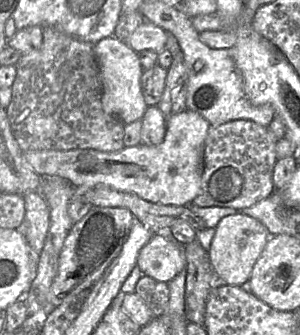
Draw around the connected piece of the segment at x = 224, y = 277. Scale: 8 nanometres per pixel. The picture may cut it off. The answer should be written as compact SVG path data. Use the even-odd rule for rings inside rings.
M242 213L222 218L214 229L208 254L215 274L227 285L245 286L271 235L259 220Z

